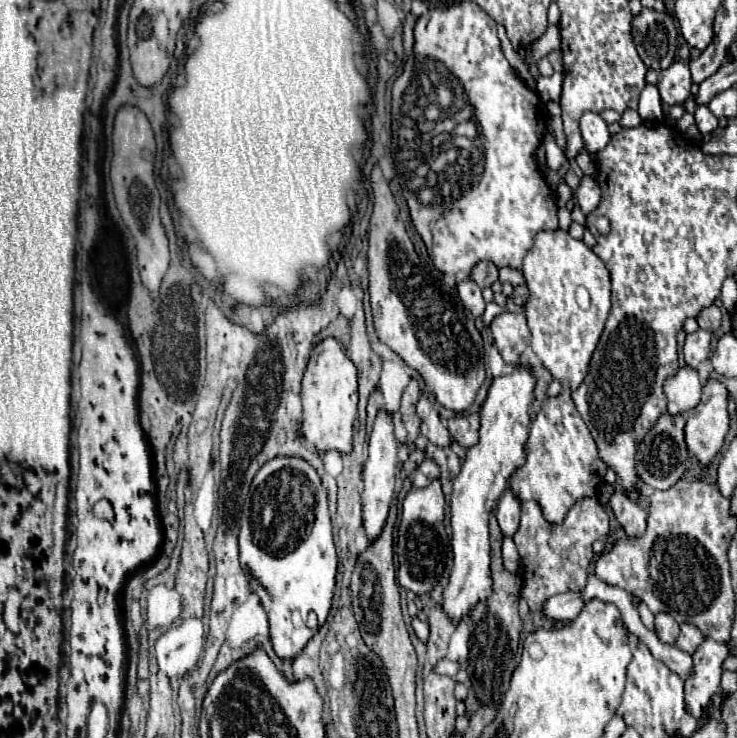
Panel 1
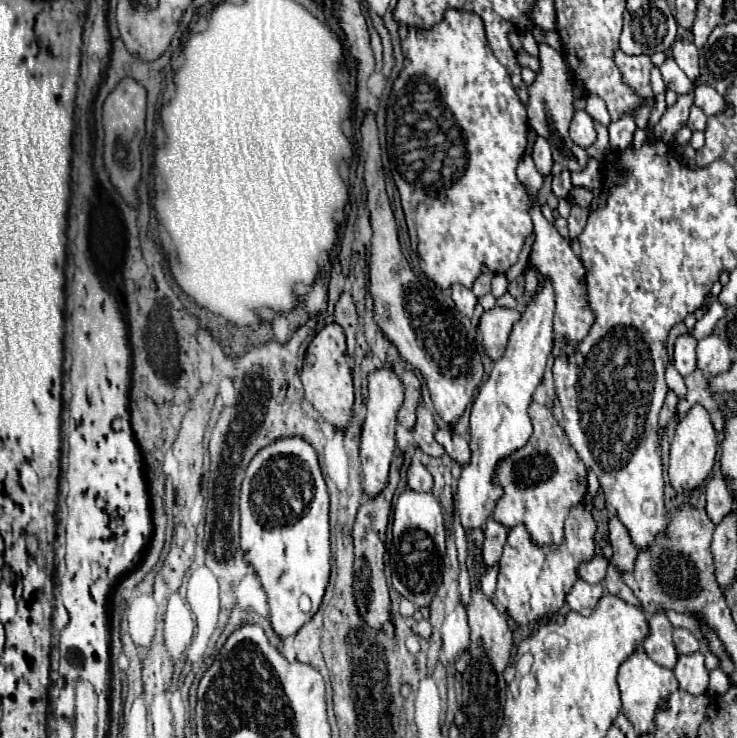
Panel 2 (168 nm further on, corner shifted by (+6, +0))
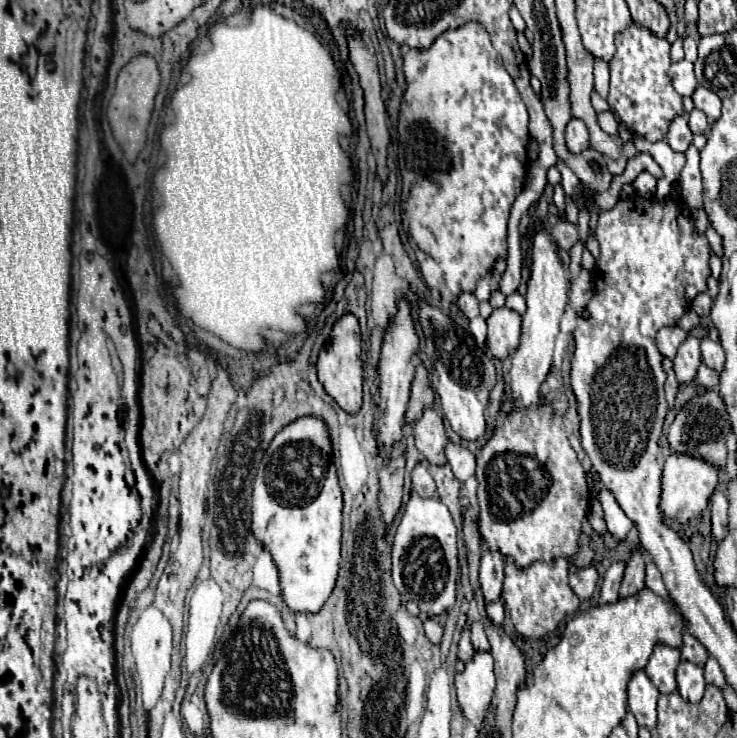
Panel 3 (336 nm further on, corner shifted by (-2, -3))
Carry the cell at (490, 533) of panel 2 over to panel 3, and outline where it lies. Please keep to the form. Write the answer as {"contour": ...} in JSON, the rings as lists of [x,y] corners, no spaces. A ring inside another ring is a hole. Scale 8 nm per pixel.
{"contour":[[[484,549],[480,561],[480,585],[486,603],[492,603],[500,597],[504,581],[504,557],[498,549]]]}

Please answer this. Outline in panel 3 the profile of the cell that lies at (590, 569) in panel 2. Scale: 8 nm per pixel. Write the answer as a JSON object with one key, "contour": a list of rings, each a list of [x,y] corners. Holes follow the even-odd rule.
{"contour":[[[590,565],[576,573],[570,573],[570,585],[580,599],[590,599],[598,583],[598,571]]]}

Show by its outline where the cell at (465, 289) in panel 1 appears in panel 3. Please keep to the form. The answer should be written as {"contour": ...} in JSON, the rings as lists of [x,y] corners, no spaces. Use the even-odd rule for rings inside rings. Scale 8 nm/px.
{"contour":[[[462,293],[458,299],[458,307],[468,319],[478,317],[478,299],[474,297],[474,293]]]}

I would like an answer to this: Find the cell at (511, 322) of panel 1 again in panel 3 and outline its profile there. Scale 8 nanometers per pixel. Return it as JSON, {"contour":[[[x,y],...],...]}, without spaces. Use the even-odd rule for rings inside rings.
{"contour":[[[508,307],[494,309],[494,313],[488,317],[486,345],[496,359],[504,361],[510,353],[516,351],[520,343],[520,321],[520,313]]]}

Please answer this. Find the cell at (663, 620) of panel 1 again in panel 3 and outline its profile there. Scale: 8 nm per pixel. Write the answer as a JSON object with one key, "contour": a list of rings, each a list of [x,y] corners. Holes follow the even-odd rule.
{"contour":[[[656,645],[648,665],[644,671],[648,673],[650,681],[660,689],[660,693],[672,693],[676,691],[676,667],[680,663],[680,649],[668,647],[668,645]]]}

